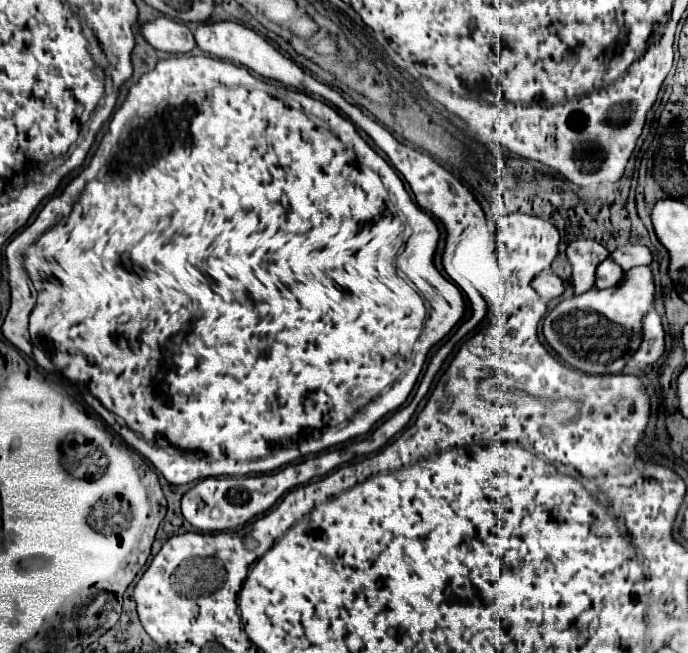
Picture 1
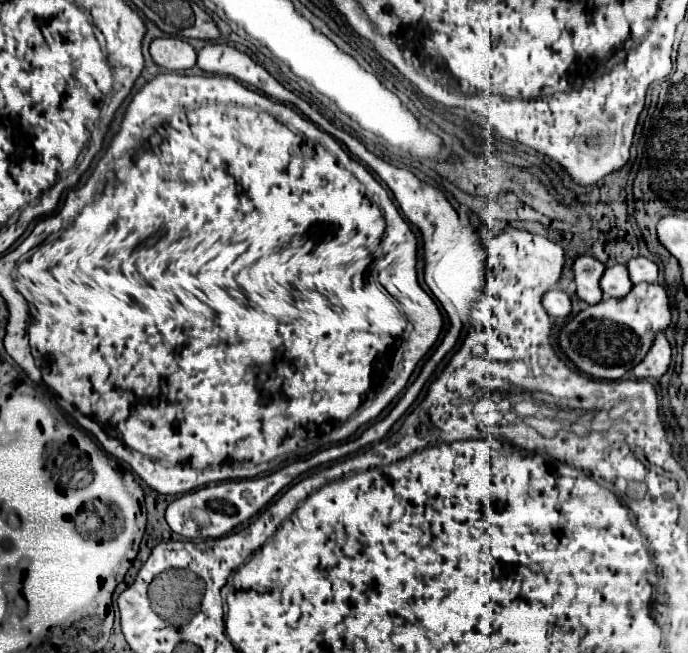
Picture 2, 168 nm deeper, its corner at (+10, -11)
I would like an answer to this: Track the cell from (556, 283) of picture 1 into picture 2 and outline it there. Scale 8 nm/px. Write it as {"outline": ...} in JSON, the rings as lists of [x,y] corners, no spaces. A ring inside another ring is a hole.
{"outline":[[[551,288],[549,292],[545,292],[543,300],[543,308],[551,318],[567,318],[571,312],[571,300],[569,296],[559,290],[559,288]]]}

